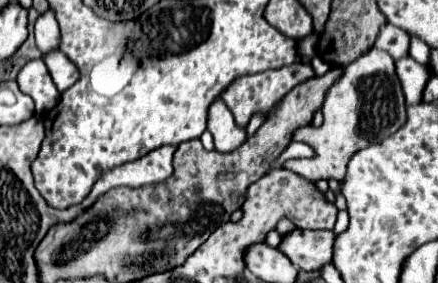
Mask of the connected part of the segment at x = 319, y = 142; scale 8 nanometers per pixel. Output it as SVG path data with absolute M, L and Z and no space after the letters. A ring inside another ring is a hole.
M369 49L365 55L349 65L339 65L339 79L327 89L323 101L323 125L299 127L293 141L303 141L313 147L315 157L301 161L285 161L283 167L303 175L309 181L317 179L343 179L349 159L367 145L379 143L393 135L405 123L405 99L389 53Z

